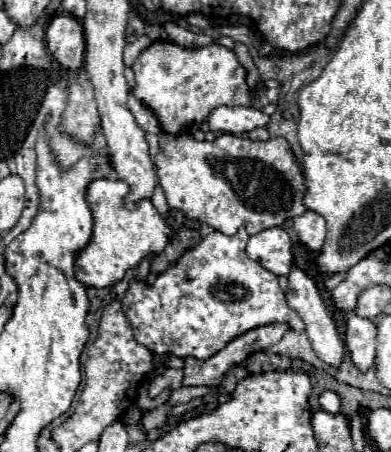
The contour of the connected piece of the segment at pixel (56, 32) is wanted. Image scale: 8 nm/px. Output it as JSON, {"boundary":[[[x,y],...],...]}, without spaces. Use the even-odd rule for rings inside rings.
{"boundary":[[[55,16],[49,20],[45,30],[45,42],[51,50],[53,58],[69,70],[79,70],[83,64],[83,26],[77,18],[71,16]]]}

